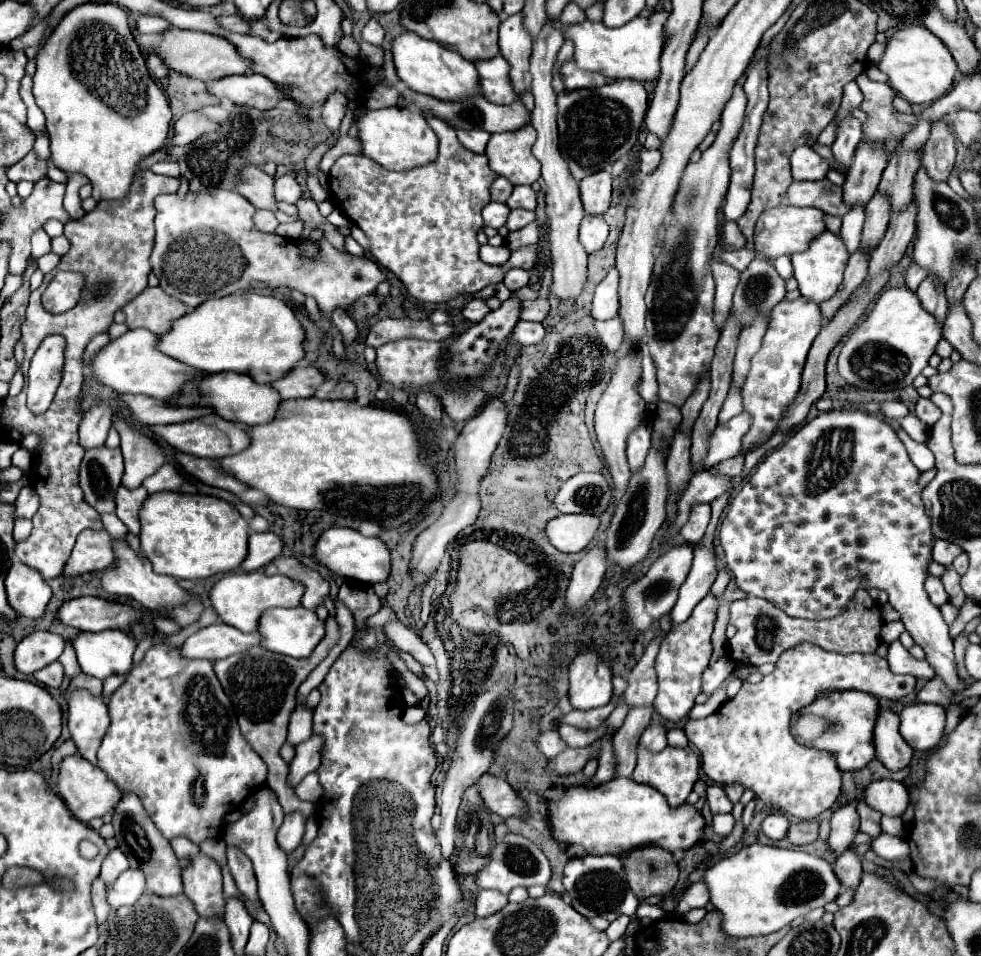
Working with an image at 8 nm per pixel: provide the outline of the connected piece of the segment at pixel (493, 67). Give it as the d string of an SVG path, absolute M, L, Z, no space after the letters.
M502 56L492 58L488 62L476 62L476 68L480 72L484 98L488 98L494 104L512 104L518 98L510 84L510 66Z

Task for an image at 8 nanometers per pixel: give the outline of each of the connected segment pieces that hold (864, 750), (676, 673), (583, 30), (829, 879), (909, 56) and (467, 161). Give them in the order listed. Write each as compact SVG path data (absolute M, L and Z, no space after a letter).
M856 690L828 694L824 698L818 698L812 706L800 710L800 714L794 720L794 726L798 724L800 716L804 718L802 718L800 736L796 738L804 742L806 746L832 752L842 772L860 770L874 758L874 752L876 752L874 750L874 724L878 718L878 700L872 694L864 694Z
M708 594L692 612L692 616L680 624L672 626L672 630L664 636L660 644L660 652L656 656L656 672L658 672L658 696L654 700L654 708L664 720L678 722L684 716L688 716L690 708L694 706L694 698L700 694L702 684L702 672L706 670L710 656L712 656L712 644L710 636L714 630L718 600Z
M654 10L646 16L640 14L632 22L618 28L608 28L602 22L584 20L582 24L574 24L574 26L560 24L560 30L564 32L566 38L574 42L576 46L574 60L582 70L600 72L606 78L614 78L614 80L630 78L646 84L646 82L656 82L660 76L660 54L666 42L664 24L668 16L670 16L668 10Z
M766 844L744 846L740 852L706 868L702 880L708 886L712 906L722 912L720 928L730 938L766 936L788 926L798 916L836 900L842 890L832 866L808 852Z
M910 24L894 32L894 36L888 40L888 48L878 64L882 72L888 74L890 86L910 104L930 104L950 92L954 86L958 64L944 46L944 42L934 36L928 28Z
M426 118L428 126L438 136L438 158L426 166L392 172L364 156L342 156L336 160L328 174L330 202L368 236L372 258L390 270L402 282L409 295L423 303L444 304L460 292L478 292L488 284L502 282L504 274L512 268L530 270L536 264L536 246L526 246L512 252L510 260L502 266L490 266L478 256L476 234L482 228L480 210L490 202L490 182L498 178L490 170L488 158L464 150L456 138L456 128L448 126L440 118Z

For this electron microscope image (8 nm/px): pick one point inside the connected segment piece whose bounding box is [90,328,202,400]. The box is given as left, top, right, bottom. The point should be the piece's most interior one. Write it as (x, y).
(132, 364)

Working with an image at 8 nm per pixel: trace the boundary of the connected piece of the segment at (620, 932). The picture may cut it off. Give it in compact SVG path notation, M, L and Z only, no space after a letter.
M620 916L620 918L616 918L608 928L606 928L606 934L608 934L608 938L610 940L616 940L616 938L622 938L624 936L624 930L626 930L626 926L628 926L628 916Z

